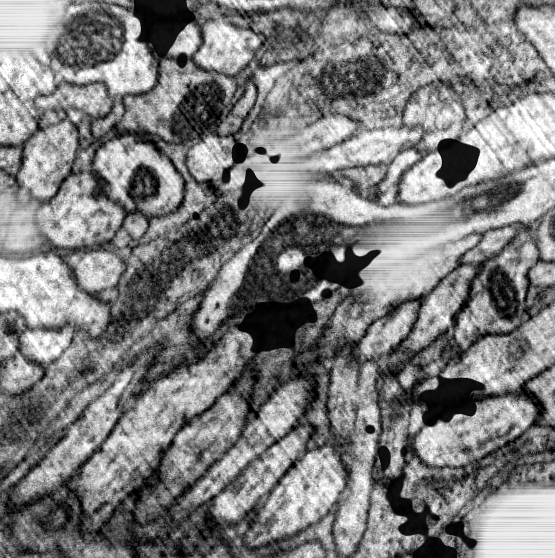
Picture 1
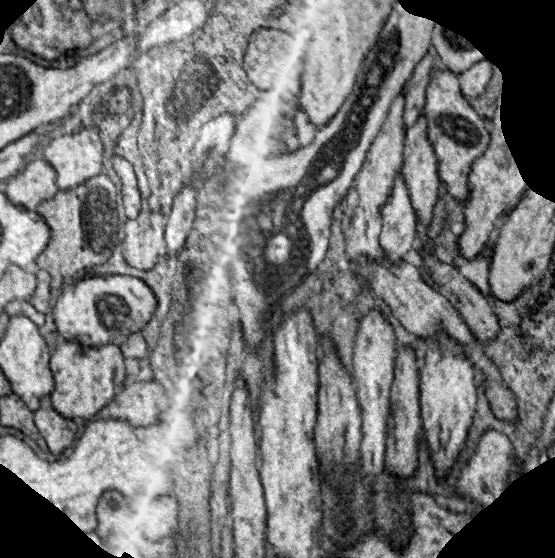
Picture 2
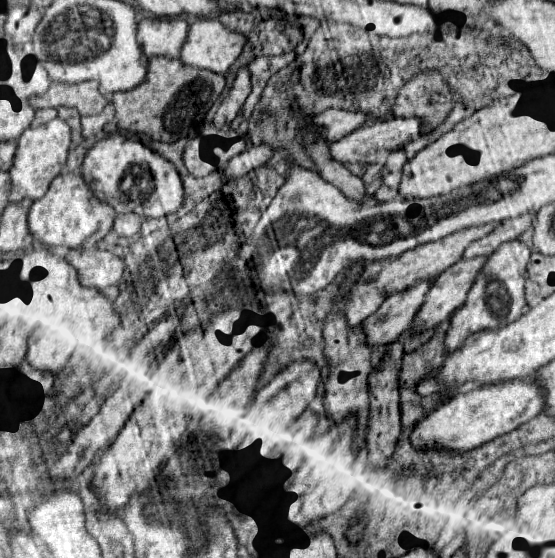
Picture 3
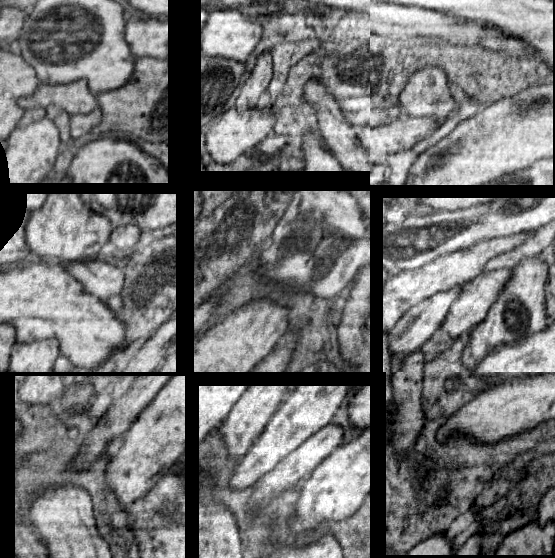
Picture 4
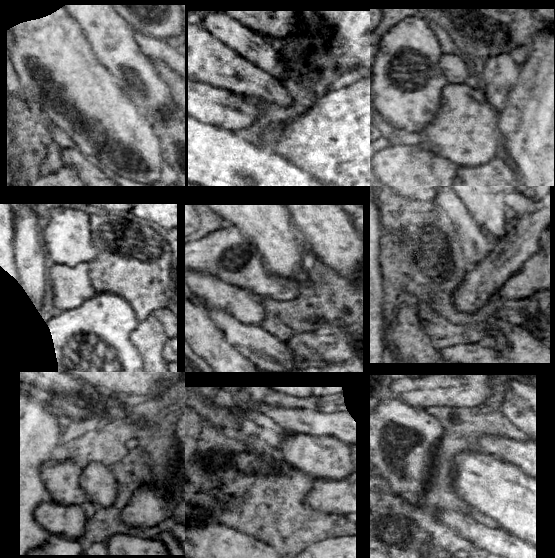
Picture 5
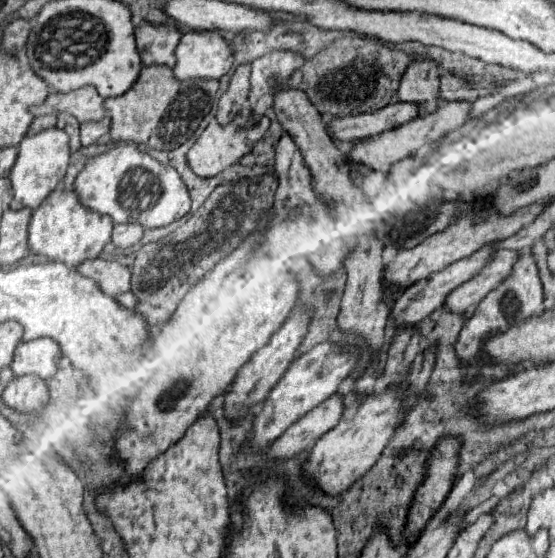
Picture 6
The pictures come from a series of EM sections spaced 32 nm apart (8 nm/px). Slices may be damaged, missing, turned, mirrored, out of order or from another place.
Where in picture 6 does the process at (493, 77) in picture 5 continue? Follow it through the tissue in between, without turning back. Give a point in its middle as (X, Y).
(115, 279)

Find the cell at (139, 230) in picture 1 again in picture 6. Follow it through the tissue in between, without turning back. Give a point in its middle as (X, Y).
(127, 235)

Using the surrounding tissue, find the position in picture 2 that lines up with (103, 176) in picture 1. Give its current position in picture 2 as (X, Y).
(76, 332)

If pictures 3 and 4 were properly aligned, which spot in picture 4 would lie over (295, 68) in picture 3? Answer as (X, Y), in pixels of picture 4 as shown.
(317, 56)

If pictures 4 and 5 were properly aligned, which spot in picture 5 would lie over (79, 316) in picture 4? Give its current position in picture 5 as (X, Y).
(542, 90)

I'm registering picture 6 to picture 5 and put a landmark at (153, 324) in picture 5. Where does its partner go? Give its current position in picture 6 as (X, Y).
(98, 112)

